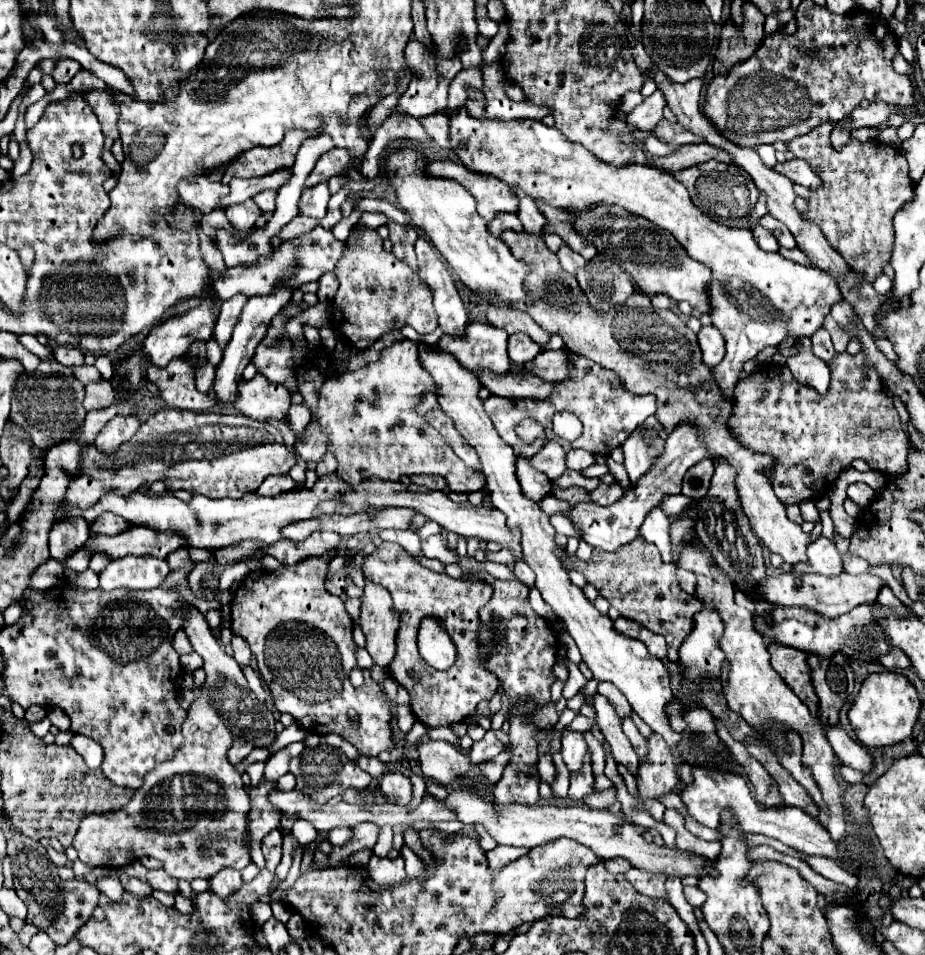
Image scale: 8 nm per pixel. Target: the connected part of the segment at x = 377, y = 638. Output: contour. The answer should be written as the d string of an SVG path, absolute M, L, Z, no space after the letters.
M366 580L360 602L360 626L368 640L366 650L378 666L386 668L396 654L394 638L396 628L400 626L400 614L392 604L390 592L382 584L376 584L372 580Z

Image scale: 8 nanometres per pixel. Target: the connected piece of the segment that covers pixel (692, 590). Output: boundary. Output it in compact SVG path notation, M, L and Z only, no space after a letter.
M680 569L680 571L678 571L678 580L682 590L690 595L696 594L696 577L692 572Z

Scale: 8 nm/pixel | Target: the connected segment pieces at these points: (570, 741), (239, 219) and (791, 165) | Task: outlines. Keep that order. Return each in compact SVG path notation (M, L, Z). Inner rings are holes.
M564 732L562 734L562 758L570 772L580 772L584 766L586 742L582 732Z
M252 200L234 204L234 206L226 208L224 212L226 212L226 218L232 224L232 228L240 230L240 232L248 232L248 228L254 228L254 224L260 216L260 208Z
M794 158L794 160L788 160L784 164L776 164L774 166L776 172L784 174L786 178L790 178L794 184L800 184L800 186L806 186L810 190L816 190L820 188L824 182L820 180L820 176L814 174L814 170L806 164L806 160L800 160L800 158Z

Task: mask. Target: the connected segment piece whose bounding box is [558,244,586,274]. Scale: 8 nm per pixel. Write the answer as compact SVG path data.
M564 244L564 246L560 248L558 258L560 258L562 268L564 268L566 272L572 272L572 274L576 274L576 270L578 270L578 268L582 268L582 266L586 264L586 260L584 260L578 252L574 252L568 244Z

